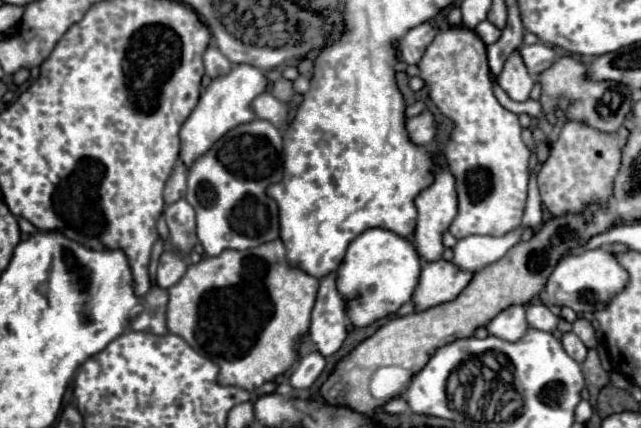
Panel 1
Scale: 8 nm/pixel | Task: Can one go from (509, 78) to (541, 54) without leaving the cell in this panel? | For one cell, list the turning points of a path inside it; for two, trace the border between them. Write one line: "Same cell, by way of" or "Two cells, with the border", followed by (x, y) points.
Two cells, with the border (520, 49), (522, 59), (525, 60), (526, 67), (528, 68), (530, 75), (536, 77)

